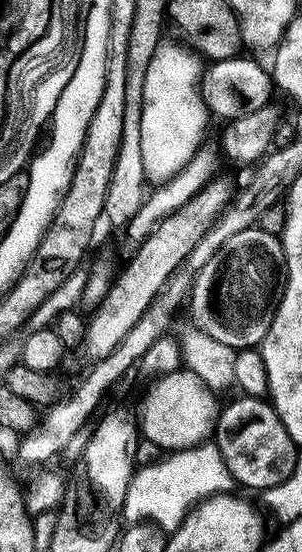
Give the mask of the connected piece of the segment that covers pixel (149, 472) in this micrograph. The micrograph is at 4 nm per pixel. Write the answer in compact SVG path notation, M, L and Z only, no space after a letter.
M202 443L191 449L179 449L168 454L166 461L154 465L142 464L134 472L127 487L123 517L126 522L152 521L161 529L172 531L183 523L190 509L202 504L205 498L229 495L235 482L216 443Z

